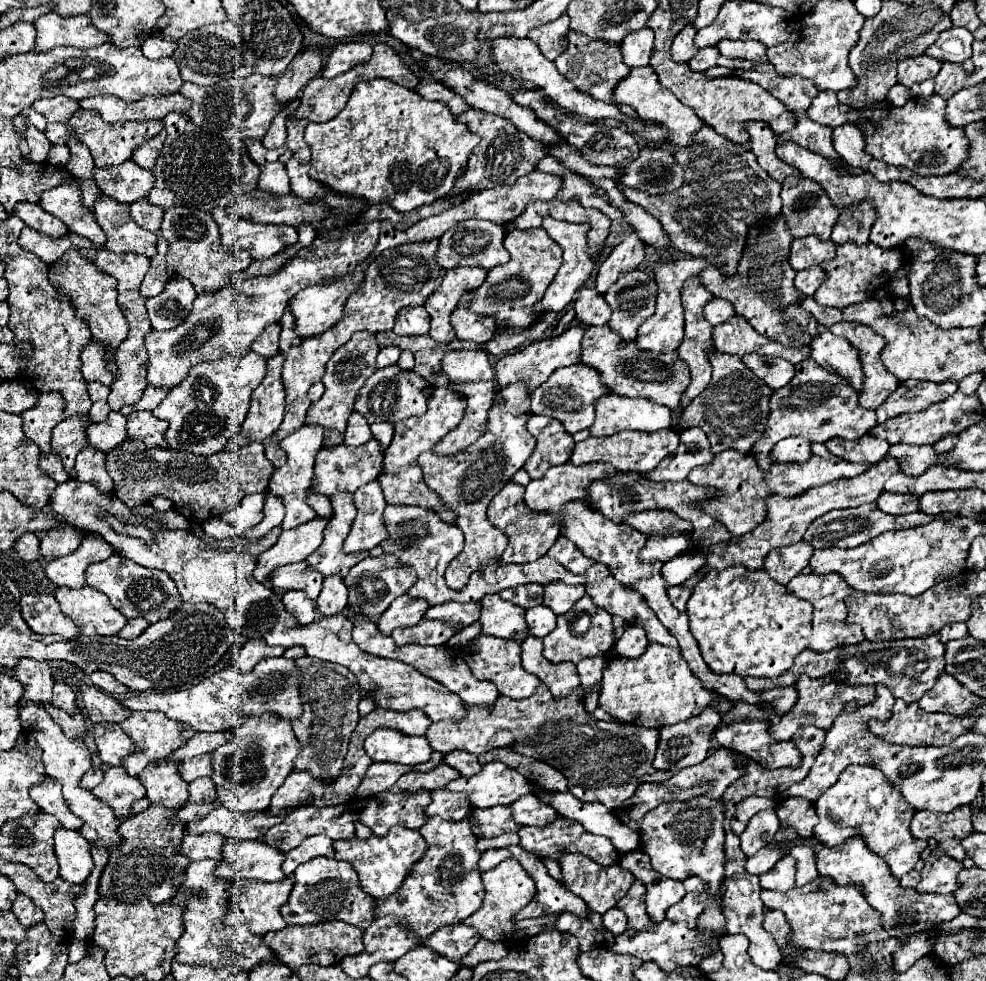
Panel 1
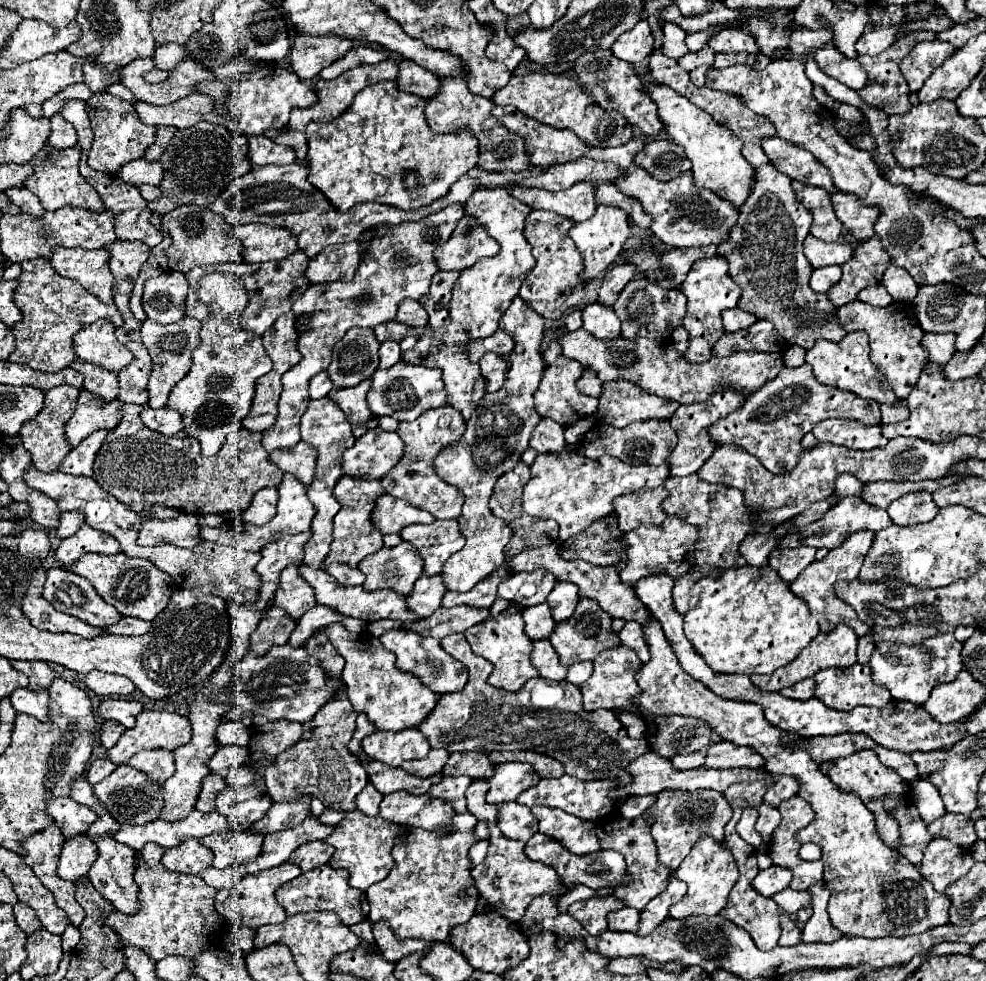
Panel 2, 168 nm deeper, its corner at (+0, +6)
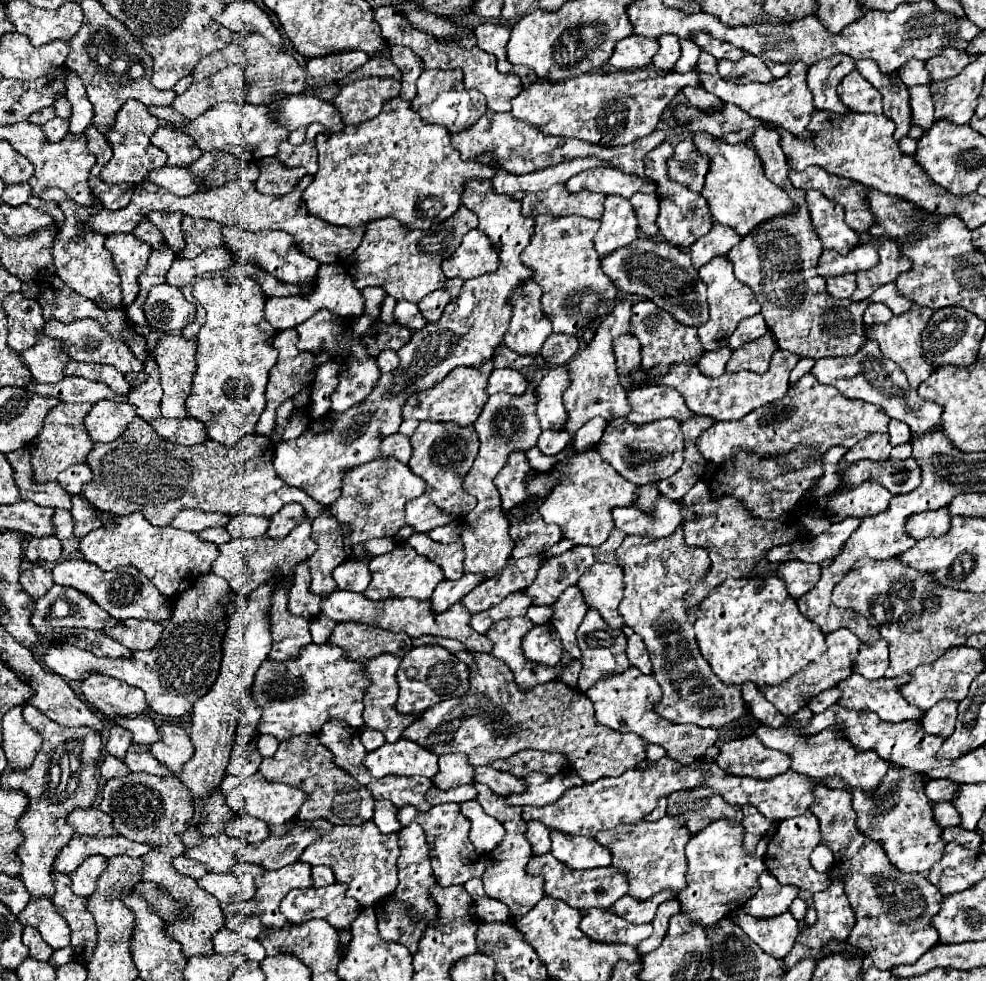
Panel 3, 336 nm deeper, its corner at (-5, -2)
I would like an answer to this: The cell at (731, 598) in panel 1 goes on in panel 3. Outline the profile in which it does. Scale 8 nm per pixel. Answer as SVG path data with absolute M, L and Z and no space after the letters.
M745 577L729 578L723 585L713 589L701 603L695 621L697 645L701 649L703 659L711 665L713 673L725 685L741 685L753 681L757 687L779 685L785 679L793 677L799 669L819 659L825 651L825 635L801 615L795 599L787 593L783 579L779 577Z

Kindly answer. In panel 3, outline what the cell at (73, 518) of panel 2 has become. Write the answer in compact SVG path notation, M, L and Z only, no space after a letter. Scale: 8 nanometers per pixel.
M75 495L73 497L71 515L75 519L75 535L77 537L85 537L89 531L93 531L93 529L103 525L101 519L97 517L95 507L83 495Z

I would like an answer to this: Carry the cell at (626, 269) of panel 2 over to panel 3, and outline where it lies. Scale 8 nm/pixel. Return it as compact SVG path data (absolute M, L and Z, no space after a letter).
M619 301L613 311L603 319L599 325L593 341L585 347L585 351L579 351L575 359L569 361L567 371L571 385L563 393L563 403L567 409L567 433L575 435L579 427L583 427L589 419L593 417L603 417L607 421L627 417L631 413L631 405L627 403L627 393L619 385L619 375L615 367L615 353L613 353L613 343L619 335L631 333L631 303L629 301Z

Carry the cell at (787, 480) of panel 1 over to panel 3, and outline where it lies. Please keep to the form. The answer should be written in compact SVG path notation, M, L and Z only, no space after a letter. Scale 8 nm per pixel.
M887 459L883 463L859 461L841 475L843 487L855 487L863 481L883 483L883 487L889 489L893 495L911 493L921 483L921 469L915 463L915 459L905 459L905 461Z

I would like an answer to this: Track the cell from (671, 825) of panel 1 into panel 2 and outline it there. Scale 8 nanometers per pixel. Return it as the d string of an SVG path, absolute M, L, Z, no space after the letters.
M660 791L656 797L658 797L656 803L650 807L650 811L646 815L652 819L650 835L658 847L658 859L668 869L676 871L678 865L684 861L684 857L690 853L690 849L702 835L708 835L720 843L724 841L724 825L730 821L732 809L722 793L718 793L718 791Z

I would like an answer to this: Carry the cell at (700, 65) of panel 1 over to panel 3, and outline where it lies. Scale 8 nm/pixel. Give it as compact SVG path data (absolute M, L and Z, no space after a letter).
M703 51L699 61L697 61L697 71L701 71L701 73L717 73L717 61L715 61L715 57Z

